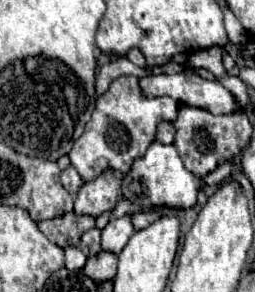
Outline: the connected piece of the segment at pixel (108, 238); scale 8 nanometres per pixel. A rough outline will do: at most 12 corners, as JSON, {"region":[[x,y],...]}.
{"region":[[130,215],[110,219],[102,249],[120,253],[132,235]]}

